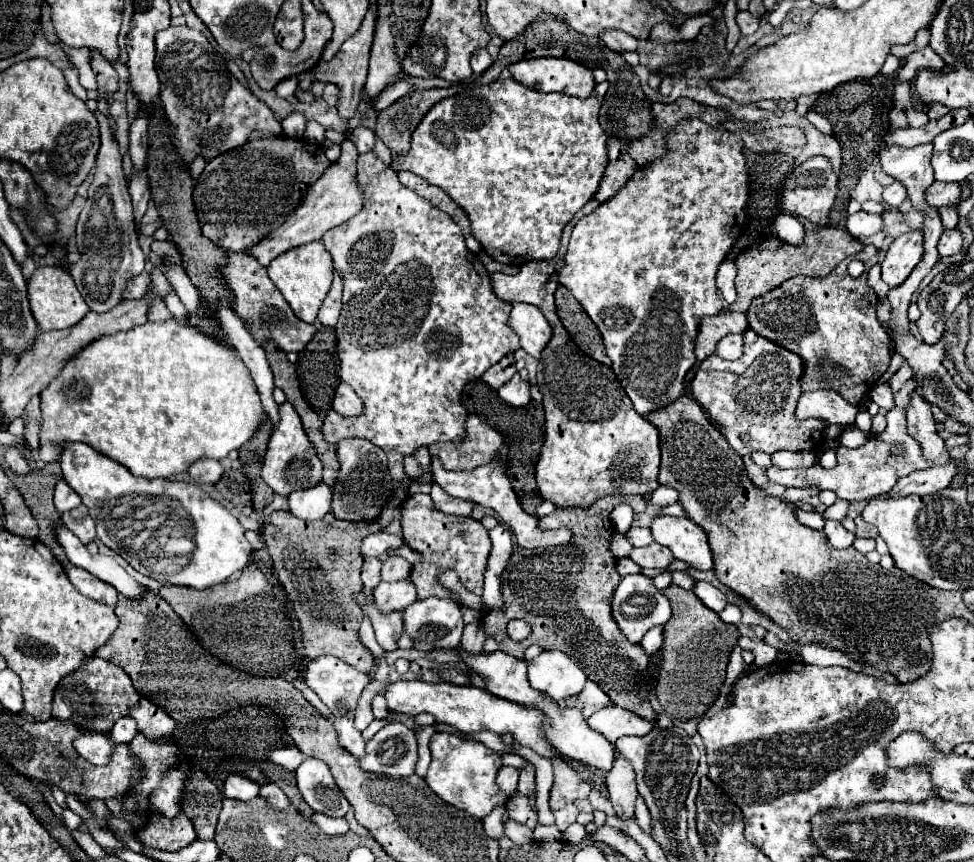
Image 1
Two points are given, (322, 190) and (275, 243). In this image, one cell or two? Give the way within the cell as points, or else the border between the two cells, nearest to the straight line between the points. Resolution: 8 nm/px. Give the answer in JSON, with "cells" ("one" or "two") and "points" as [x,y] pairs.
{"cells":"one","points":[[310,206],[303,223]]}

